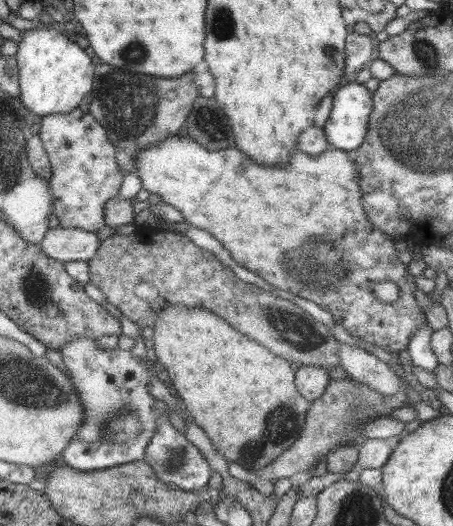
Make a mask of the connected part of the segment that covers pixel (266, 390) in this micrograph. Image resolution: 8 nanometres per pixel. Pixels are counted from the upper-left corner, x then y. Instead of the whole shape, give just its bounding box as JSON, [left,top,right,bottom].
[151,305,310,472]

